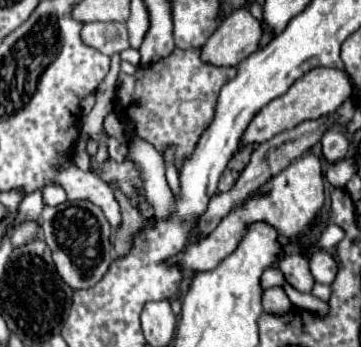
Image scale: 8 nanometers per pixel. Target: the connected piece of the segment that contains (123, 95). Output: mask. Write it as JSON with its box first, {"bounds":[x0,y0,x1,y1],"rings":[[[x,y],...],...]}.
{"bounds":[115,48,235,168],"rings":[[[175,48],[167,58],[159,60],[157,64],[149,68],[139,68],[135,76],[119,74],[119,86],[117,86],[117,104],[115,110],[117,114],[127,122],[129,134],[137,134],[143,140],[151,142],[159,152],[167,144],[175,144],[175,166],[181,168],[185,156],[189,156],[201,136],[201,132],[211,124],[213,114],[215,114],[215,102],[219,96],[221,86],[235,76],[233,68],[217,68],[201,60],[201,48],[191,48],[191,50],[179,50]]]}

